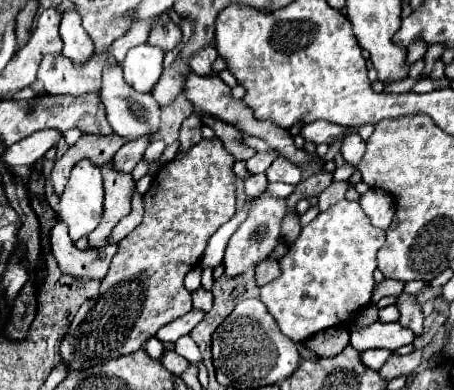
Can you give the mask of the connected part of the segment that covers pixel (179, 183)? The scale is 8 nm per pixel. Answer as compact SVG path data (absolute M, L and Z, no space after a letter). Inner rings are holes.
M213 137L201 139L181 157L161 165L161 169L153 177L149 191L143 195L143 221L123 241L119 241L119 249L111 259L109 273L101 281L99 295L85 301L65 333L65 339L61 343L61 357L71 371L93 367L97 363L107 363L121 355L139 351L145 341L153 337L163 325L175 321L193 307L191 293L185 289L183 279L193 267L199 265L211 235L235 215L237 175L233 173L233 163L235 157L223 147L221 139Z

